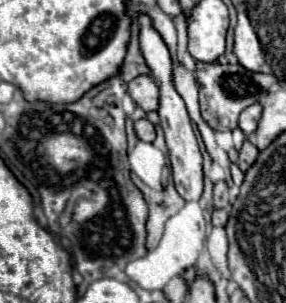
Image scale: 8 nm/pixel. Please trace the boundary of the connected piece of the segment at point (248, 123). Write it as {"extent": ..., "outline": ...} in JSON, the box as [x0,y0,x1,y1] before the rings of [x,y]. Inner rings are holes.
{"extent":[239,103,263,135],"outline":[[[255,103],[255,105],[247,107],[247,109],[241,113],[241,117],[239,117],[239,127],[245,131],[245,135],[251,135],[251,133],[257,129],[257,123],[259,123],[259,119],[261,119],[261,111],[263,111],[263,107],[261,107],[259,103]]]}

